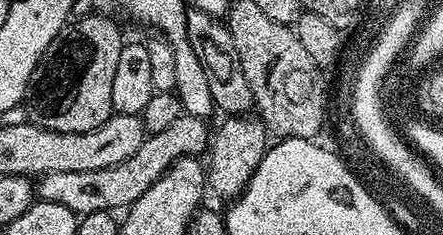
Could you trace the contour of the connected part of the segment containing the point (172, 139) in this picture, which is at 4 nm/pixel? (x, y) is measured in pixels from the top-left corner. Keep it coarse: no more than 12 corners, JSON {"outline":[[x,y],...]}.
{"outline":[[181,113],[106,169],[39,176],[43,202],[78,217],[132,206],[210,127]]}

